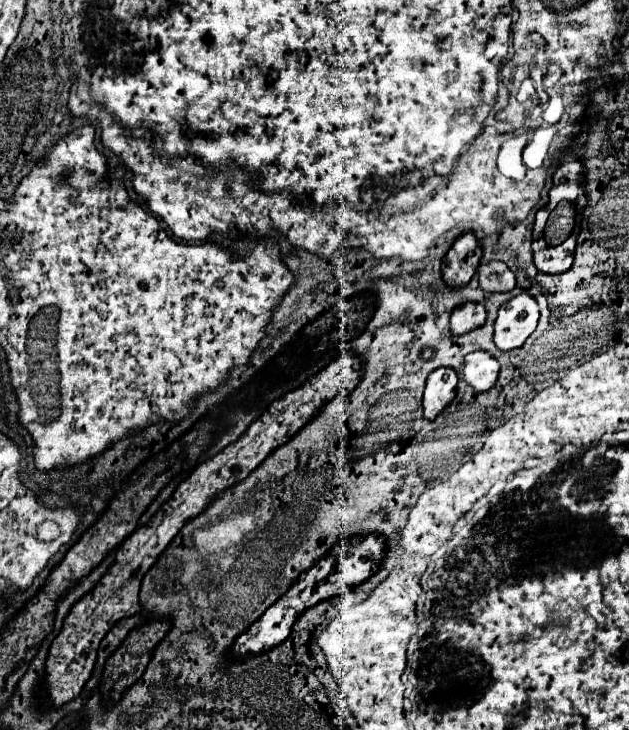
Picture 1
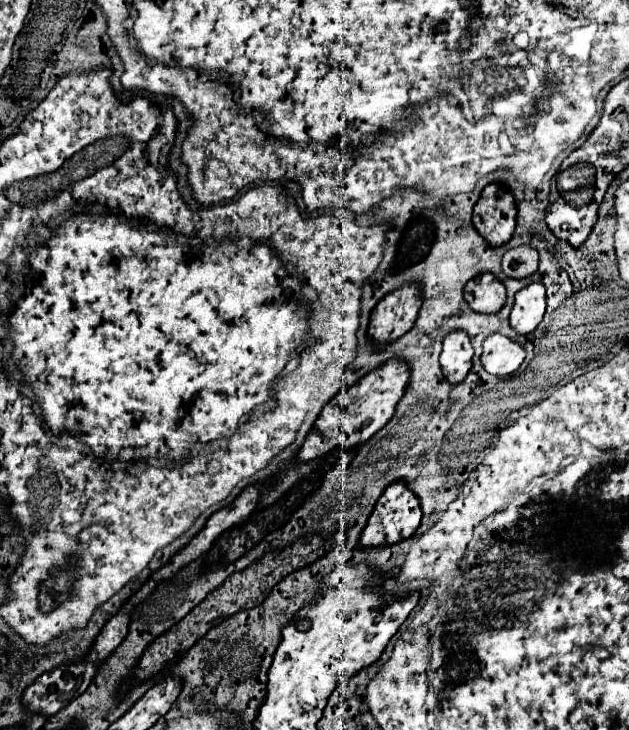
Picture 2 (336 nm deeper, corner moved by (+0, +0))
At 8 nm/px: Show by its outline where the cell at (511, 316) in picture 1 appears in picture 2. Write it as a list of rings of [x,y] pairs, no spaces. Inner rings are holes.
[[[529,283],[515,295],[515,305],[511,309],[511,327],[517,333],[531,333],[543,319],[545,313],[545,285]]]

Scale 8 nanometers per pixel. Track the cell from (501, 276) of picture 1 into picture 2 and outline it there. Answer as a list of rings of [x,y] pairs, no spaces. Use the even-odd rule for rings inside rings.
[[[521,245],[515,249],[509,249],[503,255],[503,273],[513,279],[529,277],[539,267],[539,253],[531,245]]]

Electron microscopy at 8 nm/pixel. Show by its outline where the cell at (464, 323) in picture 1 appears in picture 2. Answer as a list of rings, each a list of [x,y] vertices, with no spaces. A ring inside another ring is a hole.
[[[491,273],[479,275],[465,285],[465,301],[477,313],[497,313],[505,303],[505,287]]]

